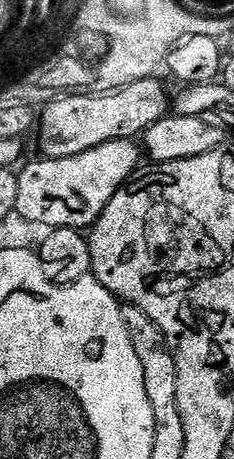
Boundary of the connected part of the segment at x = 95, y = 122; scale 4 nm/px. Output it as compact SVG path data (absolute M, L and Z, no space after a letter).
M152 76L137 80L111 94L53 98L42 107L37 122L40 155L43 158L68 158L113 140L138 139L150 126L157 124L157 120L166 118L169 113L167 90L157 79Z

